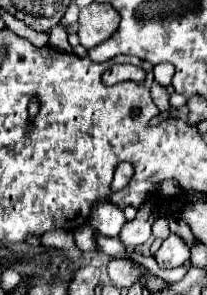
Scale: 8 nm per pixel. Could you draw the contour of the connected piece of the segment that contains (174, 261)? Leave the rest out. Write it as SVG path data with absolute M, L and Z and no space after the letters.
M170 234L162 242L162 246L154 254L154 258L156 258L158 266L162 266L162 268L178 268L190 260L190 246L184 242L182 236Z

